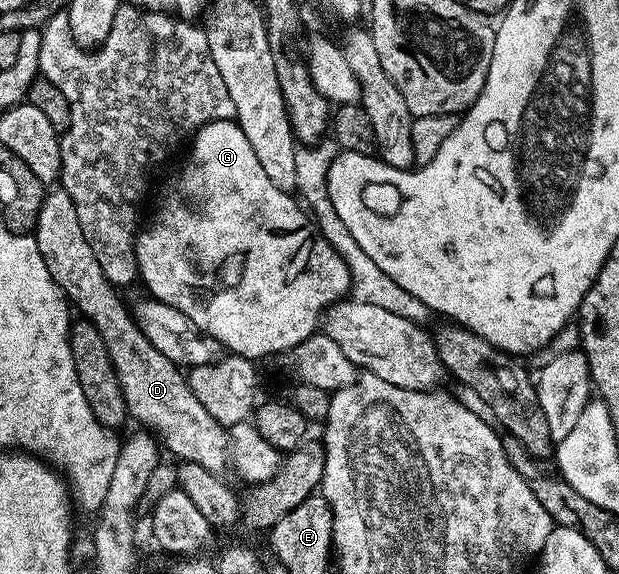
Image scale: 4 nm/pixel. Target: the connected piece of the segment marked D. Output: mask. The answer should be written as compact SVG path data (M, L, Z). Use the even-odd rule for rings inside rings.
M53 189L46 193L43 204L39 208L35 227L37 247L43 256L43 264L47 264L47 272L51 272L55 284L65 293L72 309L76 313L78 310L81 313L78 315L84 321L93 322L95 328L99 328L99 336L103 336L103 344L107 344L107 356L111 356L111 364L119 376L119 388L123 392L128 417L132 421L134 418L135 421L142 422L145 425L142 427L152 432L158 443L164 449L166 446L177 457L173 457L174 459L199 464L207 468L207 472L224 475L231 466L229 435L226 427L221 426L219 420L215 420L215 416L211 416L211 412L207 412L207 408L199 404L199 400L195 400L195 392L191 392L186 375L179 367L171 360L167 360L167 356L163 356L163 352L159 352L159 348L155 348L155 344L147 340L147 336L143 336L143 332L133 320L132 313L127 306L125 310L124 304L121 303L121 298L117 295L120 293L110 284L107 276L103 276L103 268L99 268L99 260L95 260L95 252L91 252L91 244L87 244L87 236L83 236L83 227L79 224L79 216L75 212L75 204L71 196L67 196L67 192L63 189Z

